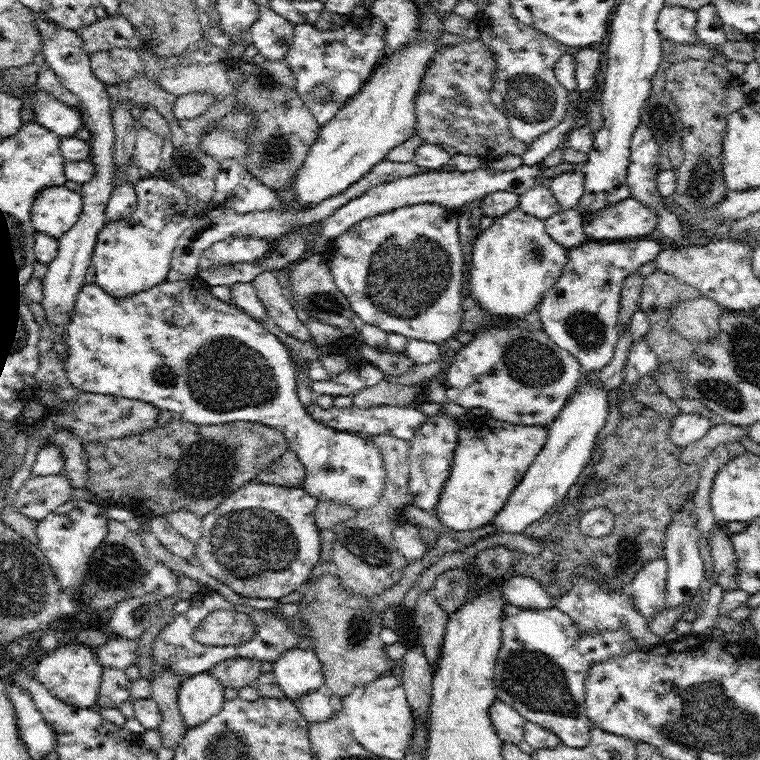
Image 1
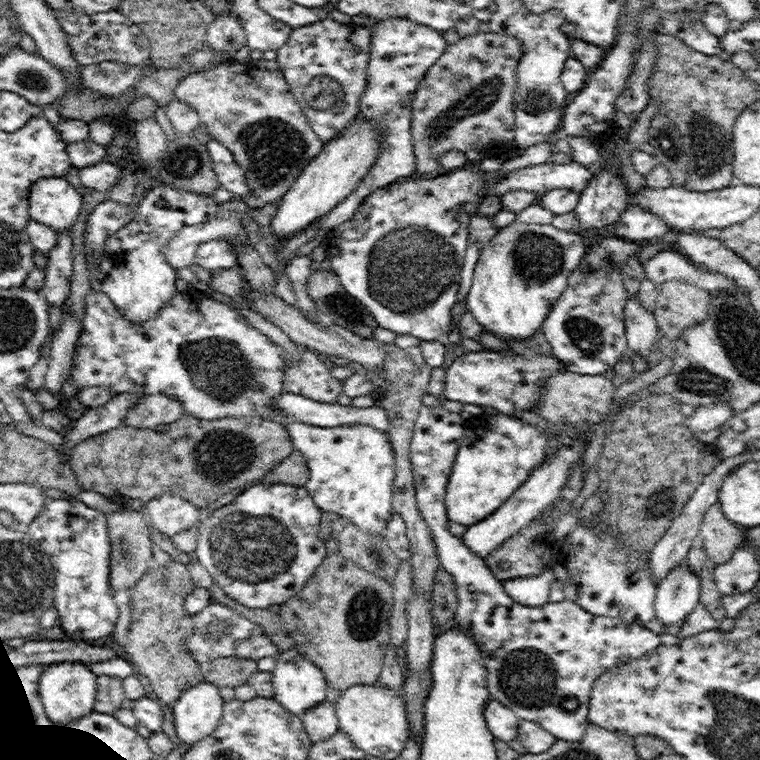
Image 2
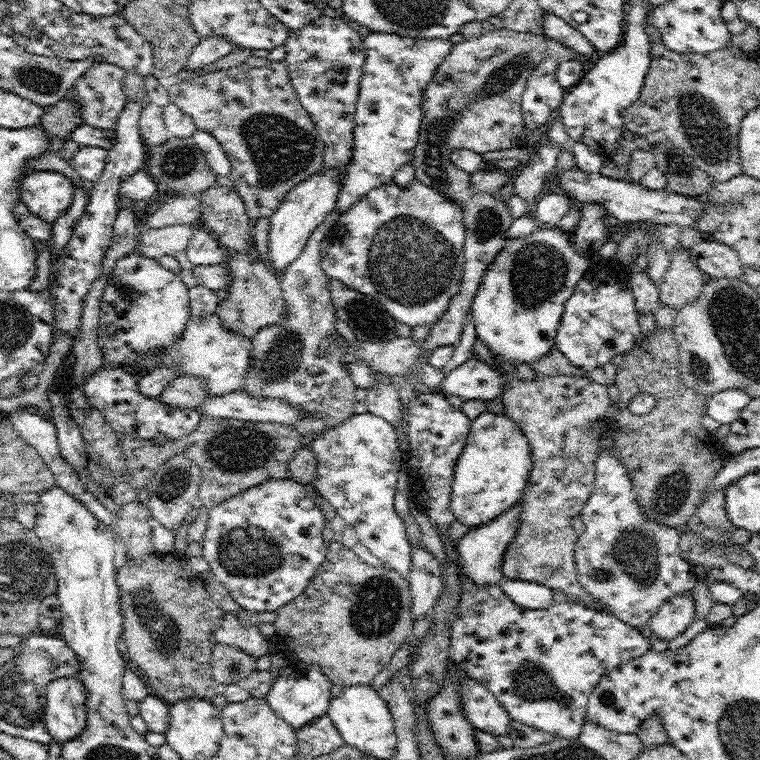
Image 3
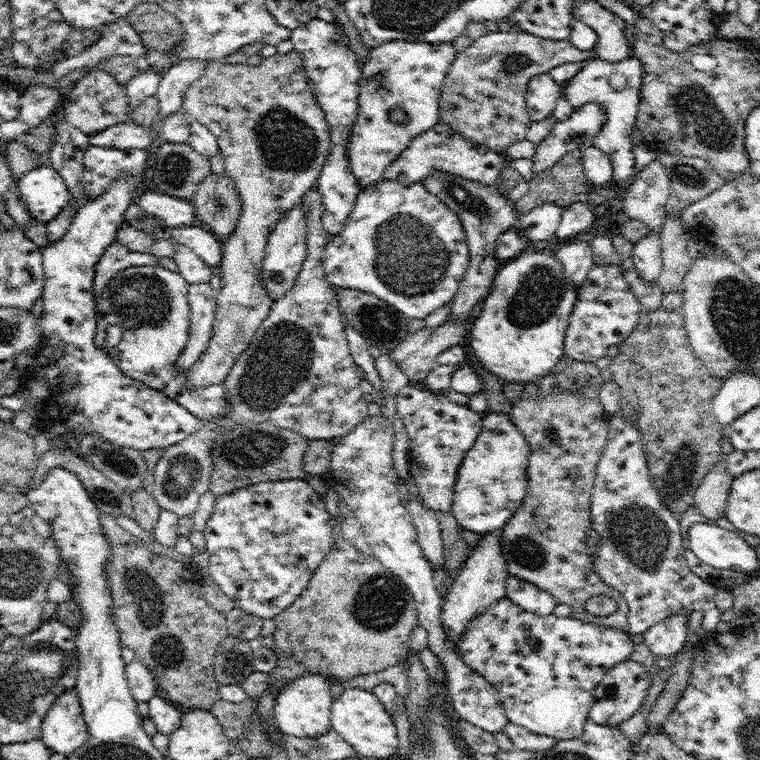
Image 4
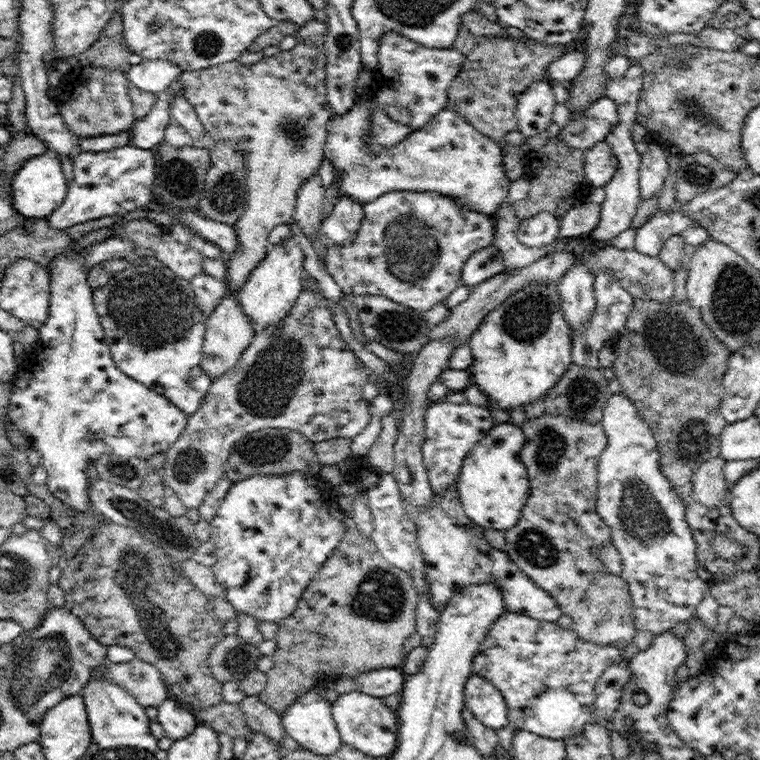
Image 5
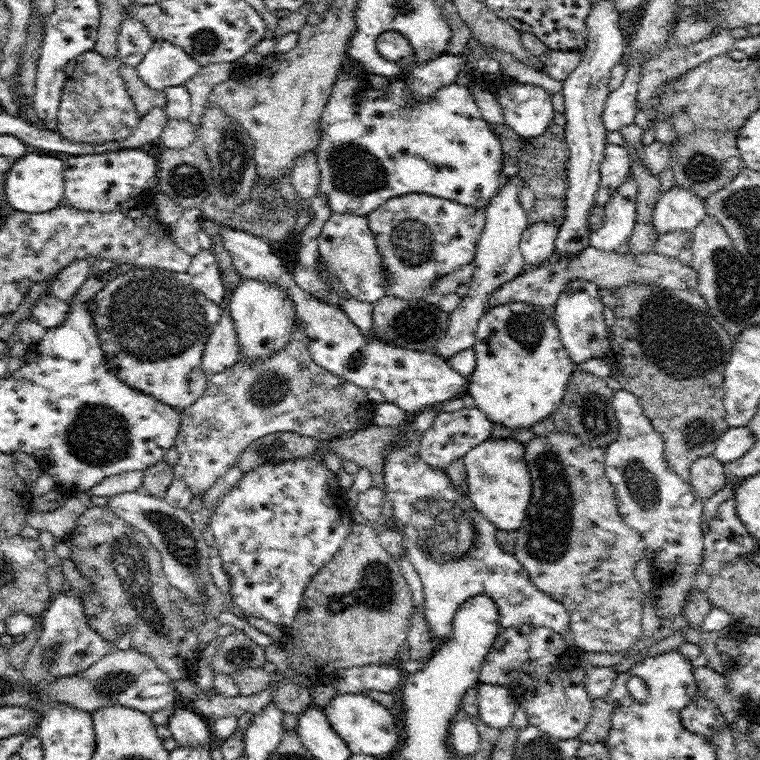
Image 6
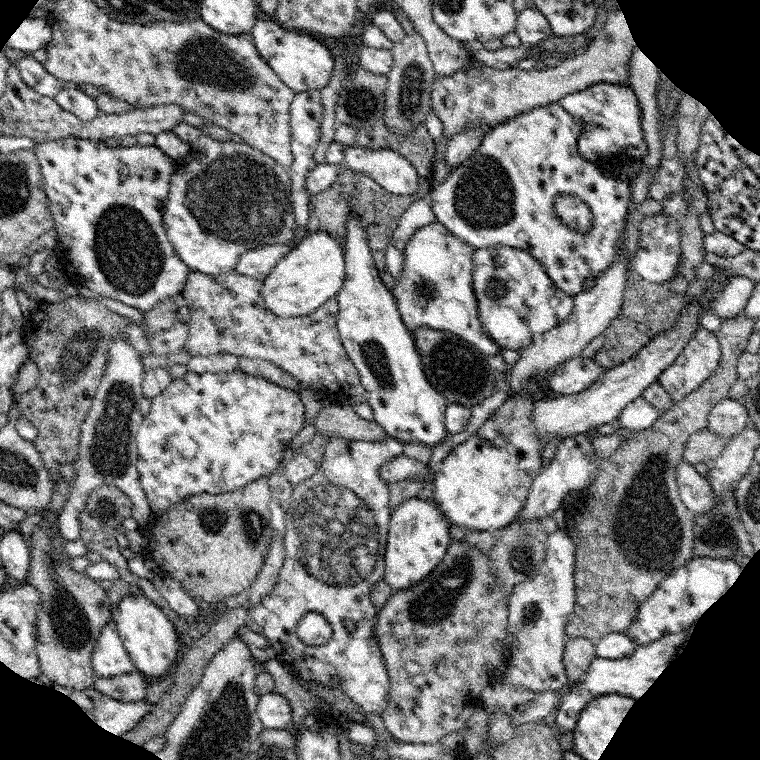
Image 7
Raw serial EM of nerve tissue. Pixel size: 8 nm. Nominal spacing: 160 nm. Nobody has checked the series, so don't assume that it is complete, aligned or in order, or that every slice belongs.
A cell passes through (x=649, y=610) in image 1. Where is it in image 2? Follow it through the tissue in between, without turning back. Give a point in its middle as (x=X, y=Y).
(x=674, y=548)

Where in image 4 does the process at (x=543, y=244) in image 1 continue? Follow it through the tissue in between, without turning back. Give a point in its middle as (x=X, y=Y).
(x=518, y=333)

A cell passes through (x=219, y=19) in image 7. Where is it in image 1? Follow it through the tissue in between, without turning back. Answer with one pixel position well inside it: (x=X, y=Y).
(x=56, y=210)

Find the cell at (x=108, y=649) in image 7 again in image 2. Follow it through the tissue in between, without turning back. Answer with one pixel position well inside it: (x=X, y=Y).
(x=299, y=685)

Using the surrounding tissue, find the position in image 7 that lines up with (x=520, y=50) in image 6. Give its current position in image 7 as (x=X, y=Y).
(x=693, y=206)

